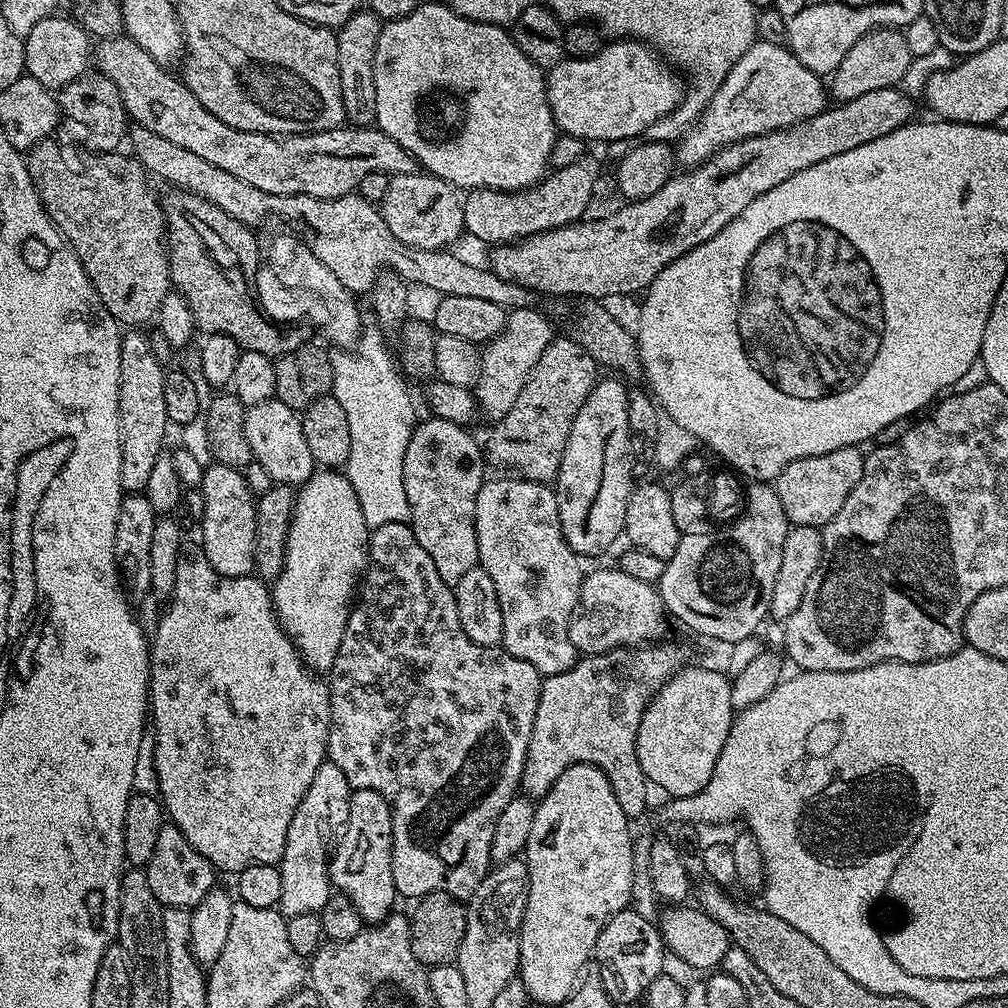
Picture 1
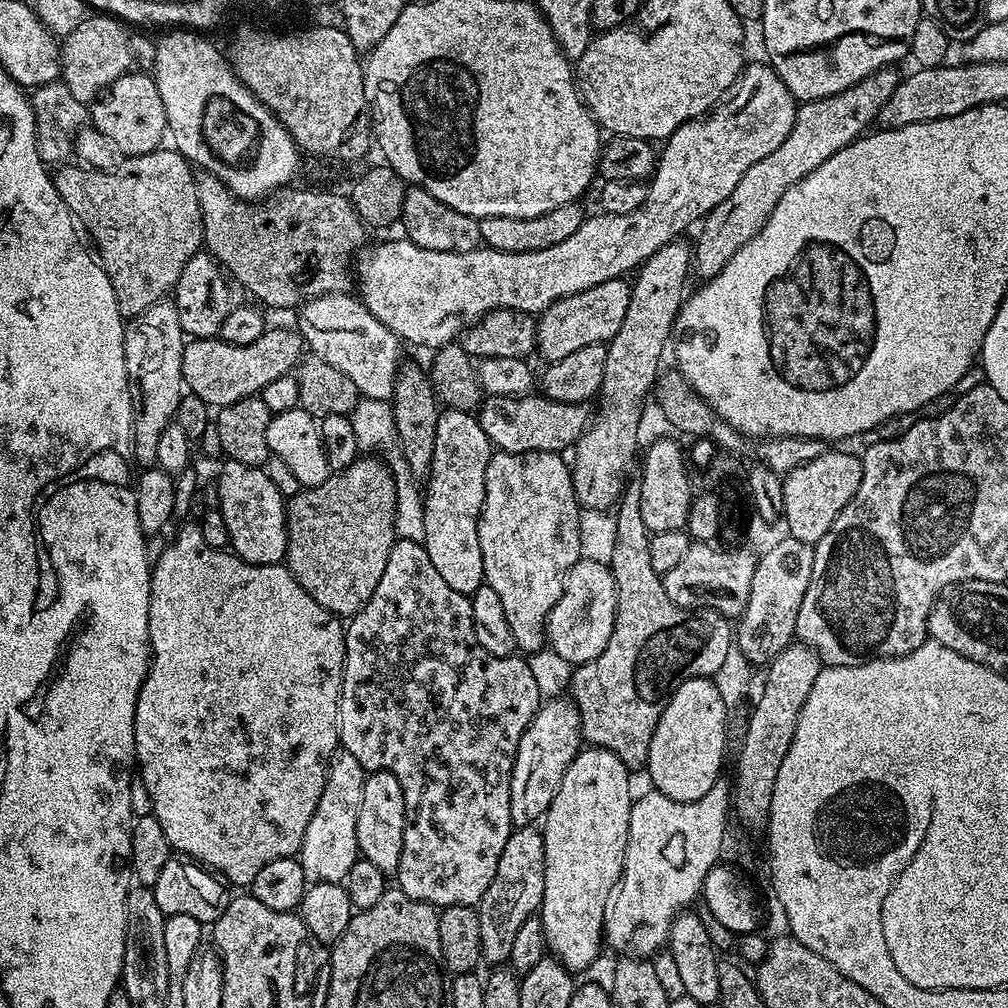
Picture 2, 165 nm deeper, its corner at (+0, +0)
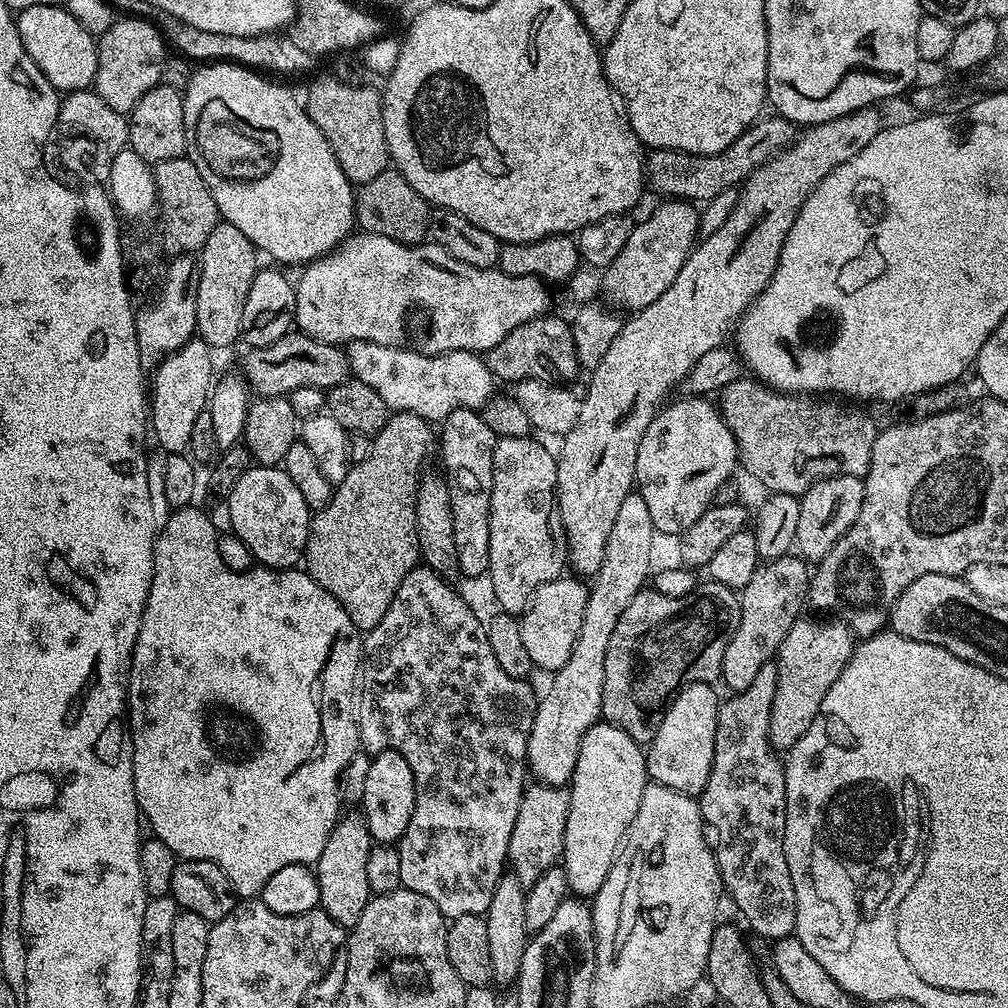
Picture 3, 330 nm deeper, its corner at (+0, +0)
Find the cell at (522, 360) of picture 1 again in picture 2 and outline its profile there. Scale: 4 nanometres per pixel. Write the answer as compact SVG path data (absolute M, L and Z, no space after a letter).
M621 278L590 286L578 294L570 294L539 313L536 326L536 352L544 362L561 360L582 346L602 344L614 338L626 318L626 306L630 306L632 289L627 279Z

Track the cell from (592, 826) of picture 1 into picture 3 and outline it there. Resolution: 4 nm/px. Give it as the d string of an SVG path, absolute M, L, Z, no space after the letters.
M597 722L593 728L586 730L568 788L570 810L566 818L562 853L562 867L566 874L568 891L573 897L591 898L602 886L602 882L606 882L606 874L620 850L630 822L634 822L634 814L638 814L638 802L642 802L642 790L649 783L645 749L634 738L630 738L626 730L607 722Z

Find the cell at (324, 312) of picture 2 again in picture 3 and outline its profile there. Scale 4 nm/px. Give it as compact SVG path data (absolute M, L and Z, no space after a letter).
M355 340L347 345L346 351L351 375L371 386L392 412L409 412L429 422L443 422L459 408L483 409L494 395L494 377L488 361L475 352L454 350L429 354L365 340Z

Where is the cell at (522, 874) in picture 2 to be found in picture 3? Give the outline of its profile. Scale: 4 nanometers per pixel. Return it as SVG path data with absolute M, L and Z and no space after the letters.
M539 782L525 787L524 797L518 806L518 822L510 834L508 864L511 875L517 876L521 884L527 886L546 870L555 867L564 850L566 818L570 810L568 788Z

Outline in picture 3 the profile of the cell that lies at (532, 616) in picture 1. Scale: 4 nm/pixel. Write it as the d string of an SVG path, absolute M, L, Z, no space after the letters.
M531 435L527 436L502 436L497 439L494 446L494 470L492 471L492 493L490 494L490 562L488 563L487 579L492 579L492 592L496 595L499 611L519 614L528 607L528 600L534 594L538 586L542 586L551 580L557 580L565 571L568 564L568 539L564 537L564 527L560 521L560 511L556 505L556 461L557 457L552 456L539 444L538 441L532 440Z

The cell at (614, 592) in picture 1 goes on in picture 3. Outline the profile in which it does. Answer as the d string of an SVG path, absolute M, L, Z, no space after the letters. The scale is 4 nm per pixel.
M561 574L557 580L546 582L534 590L528 600L528 607L519 613L522 642L530 662L537 668L545 668L548 674L555 674L570 658L578 632L582 630L582 614L586 614L586 598L589 585L572 574Z

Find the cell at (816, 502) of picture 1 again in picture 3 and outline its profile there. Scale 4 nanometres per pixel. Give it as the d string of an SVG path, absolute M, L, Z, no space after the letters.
M831 476L825 480L817 480L799 497L798 528L795 540L795 551L805 561L819 562L830 554L834 542L854 526L858 518L858 510L862 510L864 501L864 482L858 476Z

